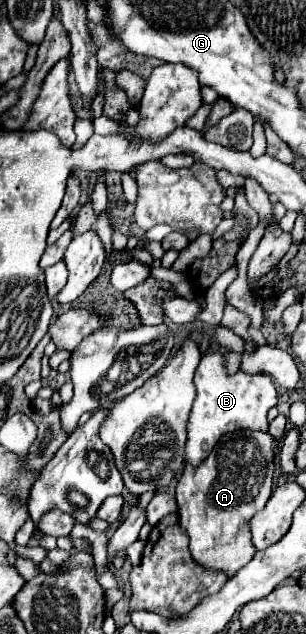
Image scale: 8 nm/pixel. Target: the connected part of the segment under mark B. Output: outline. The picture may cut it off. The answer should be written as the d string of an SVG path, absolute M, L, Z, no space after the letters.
M204 355L194 377L194 385L198 389L198 397L194 401L190 421L188 421L188 443L184 461L198 465L218 443L222 433L234 429L268 429L266 413L270 407L278 403L278 391L268 375L248 375L248 373L234 373L226 375L222 355Z

